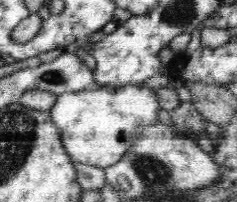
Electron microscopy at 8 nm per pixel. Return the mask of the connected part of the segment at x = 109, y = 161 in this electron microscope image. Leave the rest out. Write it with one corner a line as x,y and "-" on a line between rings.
141,83
116,87
113,92
108,88
66,92
57,96
54,107
50,120
61,134
62,145
71,160
104,170
117,164
132,148
141,126
159,122
158,112
162,109
157,90

